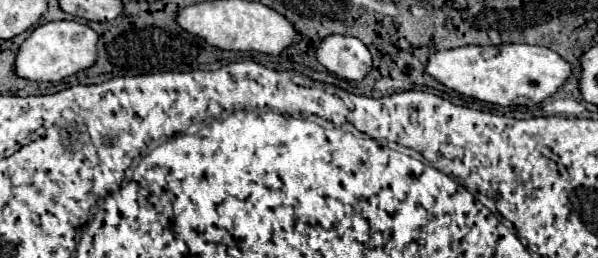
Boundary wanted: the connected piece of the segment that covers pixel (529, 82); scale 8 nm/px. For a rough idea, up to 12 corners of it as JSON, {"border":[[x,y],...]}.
{"border":[[462,46],[426,72],[500,106],[552,96],[572,64],[544,46]]}

